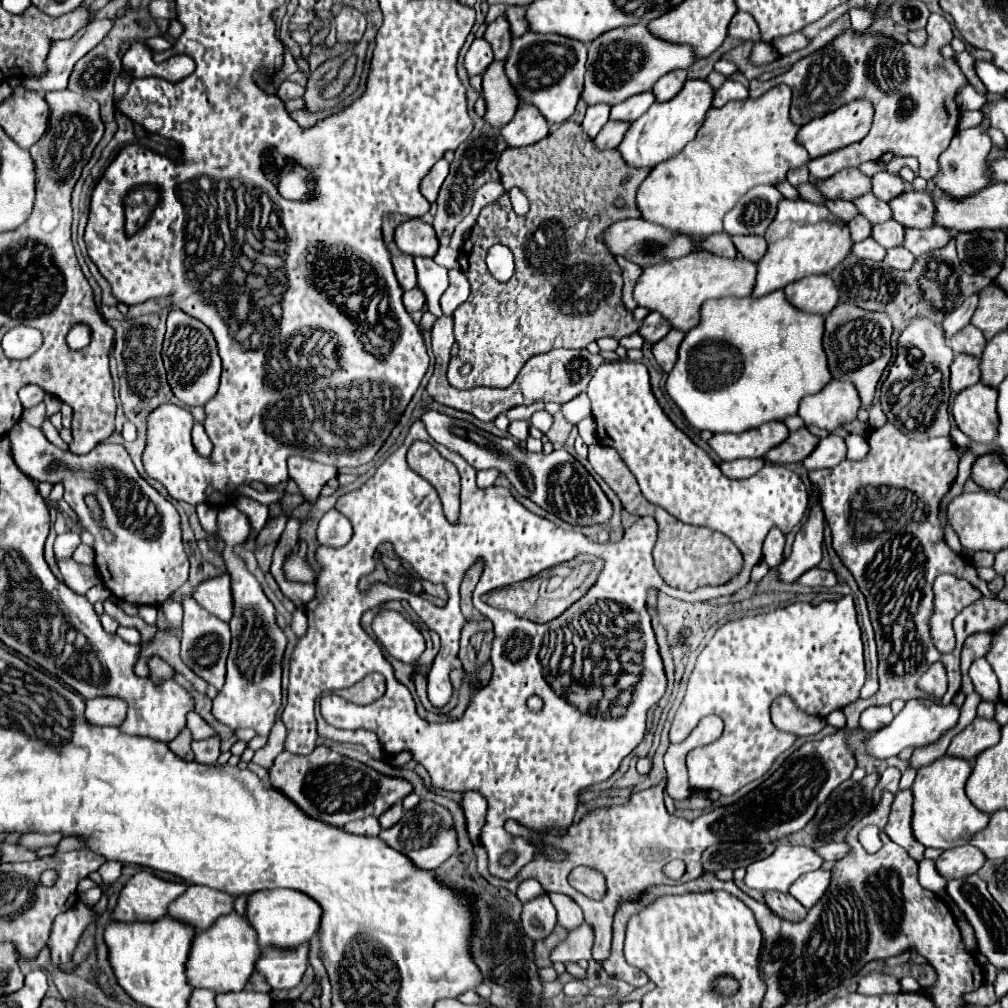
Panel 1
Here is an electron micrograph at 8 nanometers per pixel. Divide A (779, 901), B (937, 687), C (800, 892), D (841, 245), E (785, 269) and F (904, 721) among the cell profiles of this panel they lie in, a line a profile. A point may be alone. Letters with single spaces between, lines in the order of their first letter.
A
B
C
D E
F

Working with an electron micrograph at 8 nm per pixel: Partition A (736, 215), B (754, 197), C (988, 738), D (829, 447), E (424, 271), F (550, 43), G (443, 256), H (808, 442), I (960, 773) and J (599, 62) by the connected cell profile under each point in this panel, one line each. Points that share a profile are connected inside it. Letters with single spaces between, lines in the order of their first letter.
A B
C
D
E
F
G
H
I
J

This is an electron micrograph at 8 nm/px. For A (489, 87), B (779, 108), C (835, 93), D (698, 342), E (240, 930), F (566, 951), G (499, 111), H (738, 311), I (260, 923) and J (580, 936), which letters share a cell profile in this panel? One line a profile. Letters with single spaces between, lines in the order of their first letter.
A G
B
C
D H
E
F J
I

